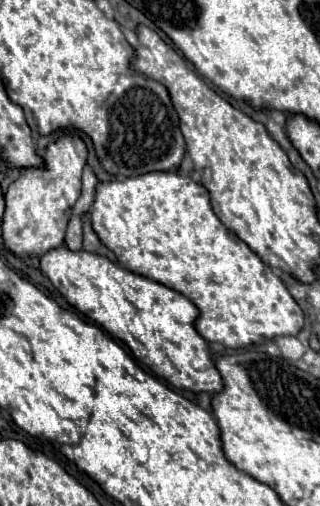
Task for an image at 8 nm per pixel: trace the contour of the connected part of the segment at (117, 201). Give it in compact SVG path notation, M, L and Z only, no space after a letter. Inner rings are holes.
M152 171L152 173L144 173L144 175L136 175L136 177L126 177L122 181L100 181L96 185L96 197L94 197L94 203L92 203L92 211L90 211L90 217L92 217L92 229L96 231L96 235L100 237L100 241L116 255L118 263L132 271L132 273L138 273L142 277L148 277L152 281L158 281L178 293L182 293L186 299L190 299L196 307L198 307L198 317L194 321L194 327L196 331L210 343L222 343L224 347L246 347L246 345L252 345L252 343L262 343L262 341L268 341L268 339L274 339L274 337L280 337L280 335L298 335L298 331L302 329L304 325L304 315L298 307L298 303L292 299L292 295L288 293L286 285L282 283L282 279L278 275L272 273L272 269L268 265L262 263L262 259L244 243L240 241L234 233L230 233L222 221L214 215L212 207L210 207L210 195L208 195L208 189L194 183L190 177L184 177L176 171Z

